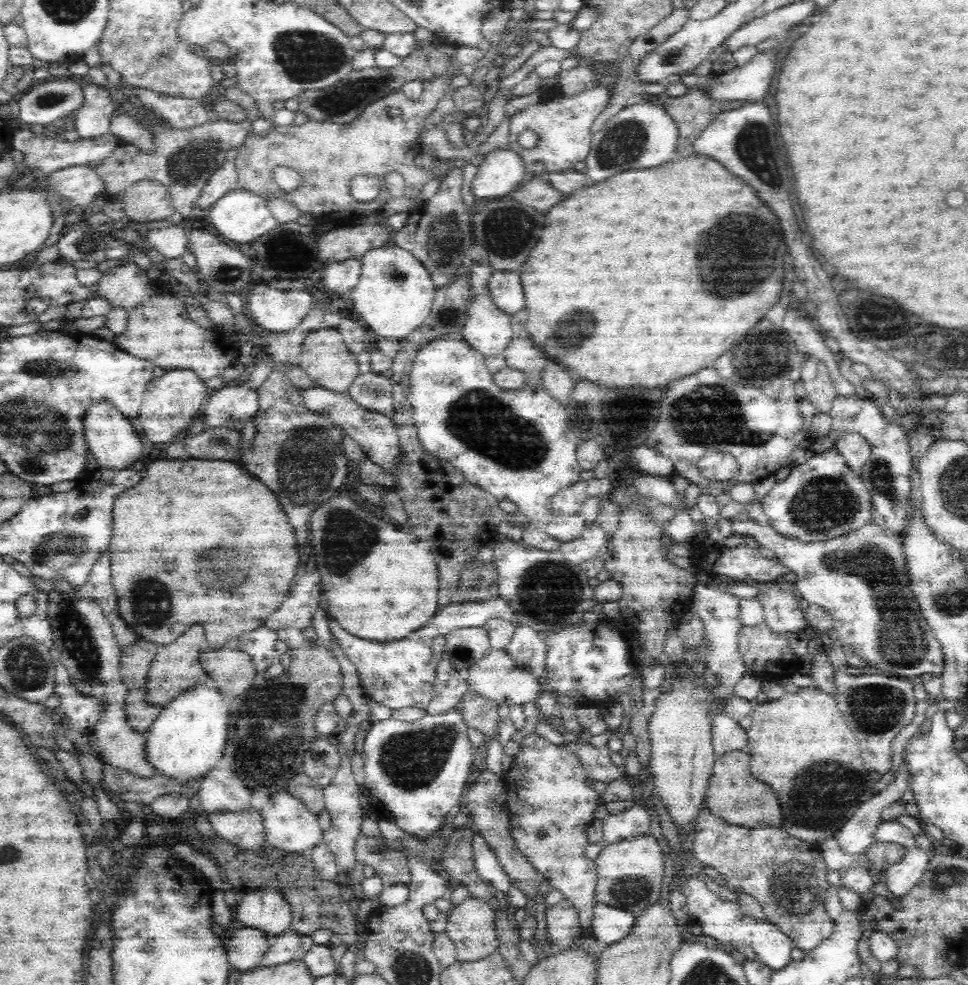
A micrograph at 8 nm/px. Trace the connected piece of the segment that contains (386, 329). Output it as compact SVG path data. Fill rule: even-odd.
M390 243L382 248L369 250L362 256L361 262L359 282L349 296L354 300L355 313L366 321L367 329L378 337L384 337L385 340L387 338L402 340L422 326L426 317L430 315L437 288L419 260L407 250Z

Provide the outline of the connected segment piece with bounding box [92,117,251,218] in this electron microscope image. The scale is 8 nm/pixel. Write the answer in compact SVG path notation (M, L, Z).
M149 117L145 125L152 133L154 141L154 150L150 154L141 152L137 146L123 141L116 146L110 158L92 164L92 168L104 181L104 193L122 194L125 188L140 181L159 182L168 189L174 210L181 214L182 218L191 215L190 211L196 207L197 198L210 175L225 161L226 152L240 147L251 130L251 123L247 119L235 123L219 118L198 128L176 130L159 119Z

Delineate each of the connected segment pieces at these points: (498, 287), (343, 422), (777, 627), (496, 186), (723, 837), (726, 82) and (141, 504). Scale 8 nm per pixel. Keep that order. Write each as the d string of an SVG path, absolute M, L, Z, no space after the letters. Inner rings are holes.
M495 271L489 280L489 293L499 310L512 316L524 309L524 290L519 272Z
M310 387L299 389L302 397L302 405L306 409L329 420L334 426L341 428L344 434L353 438L362 448L367 457L383 469L391 473L394 467L399 465L401 450L397 428L391 418L382 414L367 410L357 404L348 393L340 394L322 387Z
M778 583L771 587L760 587L756 598L763 606L763 622L774 634L780 636L808 627L805 611L798 606L799 597L796 592L782 590Z
M510 148L489 152L477 168L471 184L471 192L476 199L510 196L526 176L522 157Z
M708 808L702 809L696 818L696 830L691 839L694 860L703 867L718 870L731 892L741 890L756 898L762 905L765 919L788 935L796 948L808 952L832 936L835 922L827 915L823 903L830 883L820 843L794 838L781 827L730 825L712 815Z
M776 52L756 53L753 58L742 67L732 68L727 73L712 72L706 76L694 75L694 72L680 75L680 82L687 88L700 87L706 89L708 95L714 99L738 101L740 104L762 100L766 88L770 86L770 78L774 76L778 66L778 54Z
M188 456L156 459L148 464L142 482L120 494L113 506L112 584L118 597L120 617L136 631L138 640L167 645L192 624L202 624L208 646L217 649L264 625L270 614L274 614L286 600L300 564L296 533L272 490L237 463ZM240 566L248 566L246 578L230 590L212 590L200 582L202 578L212 578L212 584L224 584L224 580L232 582L236 574L240 574Z

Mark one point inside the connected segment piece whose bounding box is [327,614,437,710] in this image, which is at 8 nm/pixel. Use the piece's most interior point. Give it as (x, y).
(400, 673)

